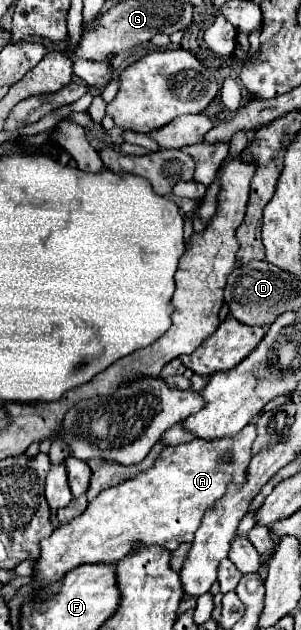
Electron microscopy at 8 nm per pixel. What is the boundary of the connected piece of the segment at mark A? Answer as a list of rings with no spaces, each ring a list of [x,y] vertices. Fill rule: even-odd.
[[[249,423],[241,429],[241,435],[233,439],[221,439],[217,443],[193,439],[183,445],[165,447],[149,471],[119,483],[117,487],[105,489],[77,519],[59,525],[49,539],[41,541],[41,557],[37,559],[33,577],[43,583],[37,589],[51,587],[51,593],[55,595],[67,571],[85,563],[113,565],[137,543],[161,545],[169,551],[175,551],[183,541],[191,543],[205,511],[213,509],[217,501],[225,497],[229,483],[237,487],[247,483],[255,435],[257,427]]]

